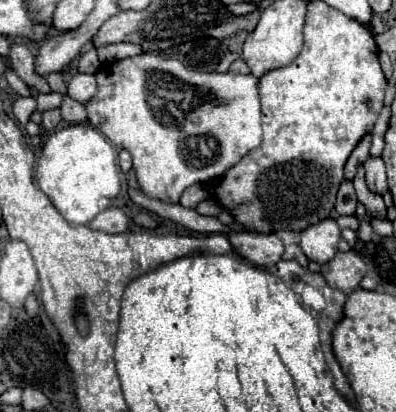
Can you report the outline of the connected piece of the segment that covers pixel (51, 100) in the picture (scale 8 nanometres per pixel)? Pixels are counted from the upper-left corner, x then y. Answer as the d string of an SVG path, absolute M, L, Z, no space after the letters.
M51 92L51 94L39 94L37 96L37 110L39 112L47 112L47 110L55 110L61 104L61 94Z

